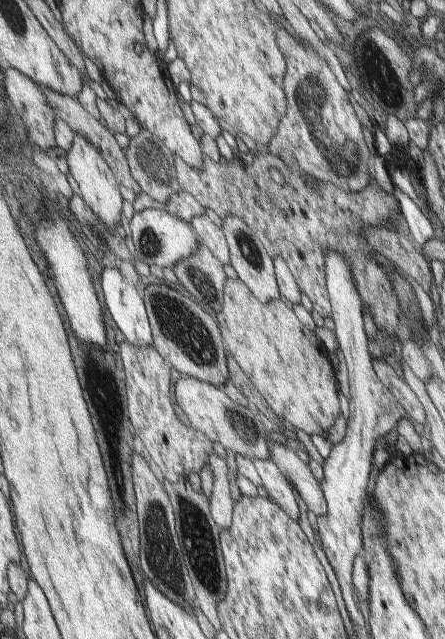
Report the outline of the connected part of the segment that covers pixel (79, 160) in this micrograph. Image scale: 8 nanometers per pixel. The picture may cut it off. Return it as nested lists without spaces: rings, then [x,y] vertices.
[[[76,134],[73,147],[65,155],[69,173],[78,185],[81,198],[86,201],[92,210],[113,230],[121,223],[123,215],[122,188],[118,178],[103,157],[103,154],[84,135]]]

